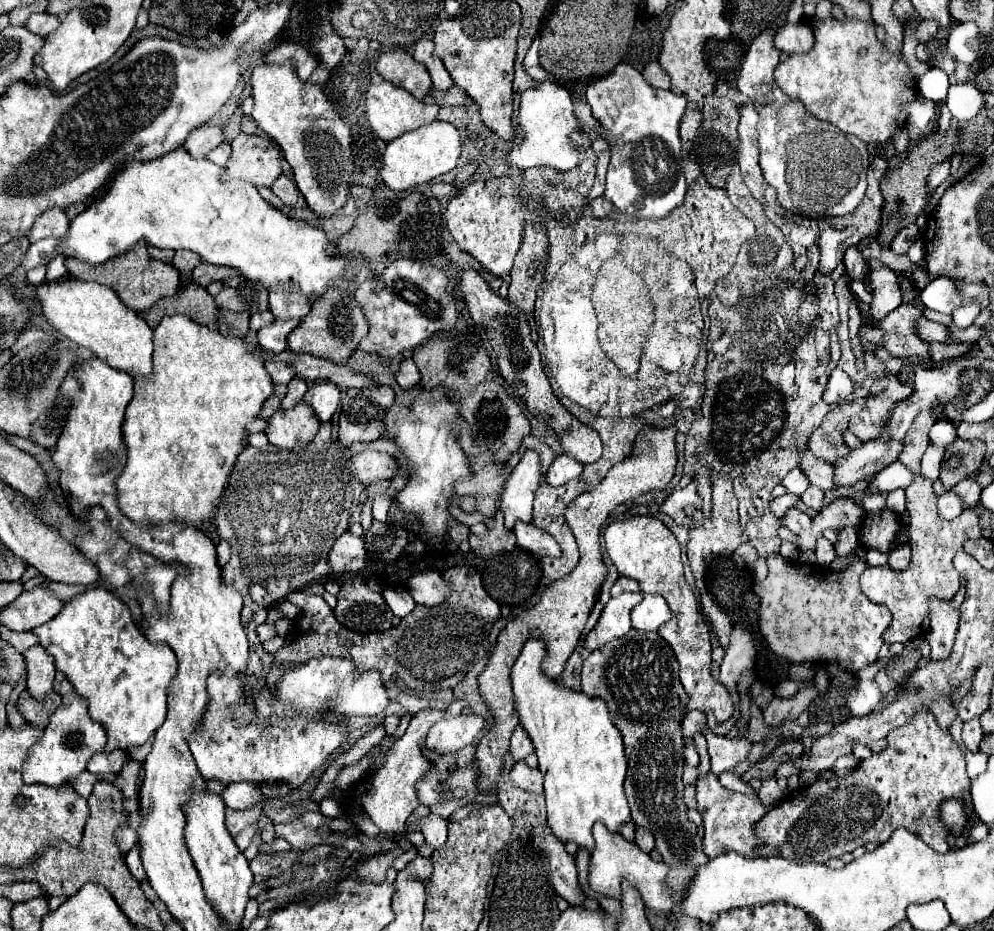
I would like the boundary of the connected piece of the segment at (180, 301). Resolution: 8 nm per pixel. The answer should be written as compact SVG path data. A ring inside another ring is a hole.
M187 284L181 288L175 296L159 300L153 308L141 312L139 316L155 328L163 316L173 316L173 314L185 314L193 318L197 324L215 328L217 322L217 304L209 292L197 284Z

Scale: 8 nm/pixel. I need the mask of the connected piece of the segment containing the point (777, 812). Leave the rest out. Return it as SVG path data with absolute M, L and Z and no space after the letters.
M923 708L901 728L895 728L887 734L887 748L871 758L863 760L853 772L849 772L843 780L835 776L831 780L817 780L811 786L789 794L779 806L771 808L761 822L755 824L757 836L781 850L783 858L793 860L797 864L803 862L827 862L829 858L839 858L845 852L853 852L857 846L865 846L869 842L883 844L891 838L897 828L905 828L919 836L925 844L929 844L935 852L947 852L947 834L949 828L941 820L941 804L945 800L957 798L963 800L965 792L969 792L969 778L965 772L965 754L951 738L949 730L941 728L933 714Z

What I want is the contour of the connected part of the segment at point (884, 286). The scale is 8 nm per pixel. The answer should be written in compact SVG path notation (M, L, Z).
M871 264L869 280L873 284L871 316L873 316L873 320L883 320L889 312L893 312L895 308L901 306L897 274L883 264Z

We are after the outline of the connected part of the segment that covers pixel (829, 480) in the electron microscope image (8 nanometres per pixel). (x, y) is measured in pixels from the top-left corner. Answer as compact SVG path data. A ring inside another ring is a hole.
M805 450L801 454L799 468L805 472L809 482L819 486L821 490L831 490L833 488L833 466L829 462L823 462L823 460L815 458L809 450Z

